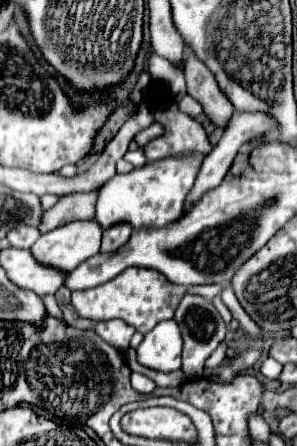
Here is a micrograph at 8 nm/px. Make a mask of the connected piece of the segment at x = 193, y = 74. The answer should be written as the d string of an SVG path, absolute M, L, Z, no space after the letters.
M185 50L185 80L187 80L187 94L191 94L197 102L201 102L203 112L213 120L215 126L225 126L225 118L233 114L233 104L225 98L223 90L219 88L215 76L209 68L197 58L193 50Z

